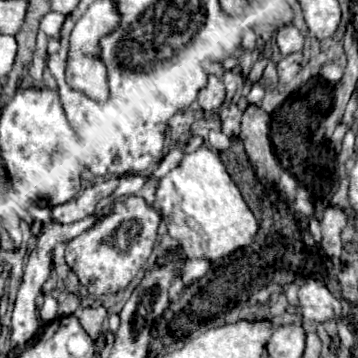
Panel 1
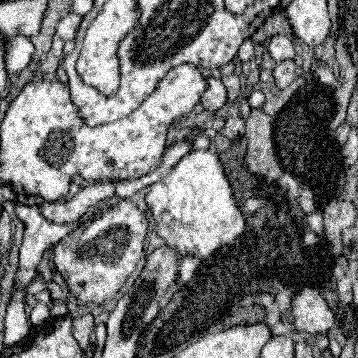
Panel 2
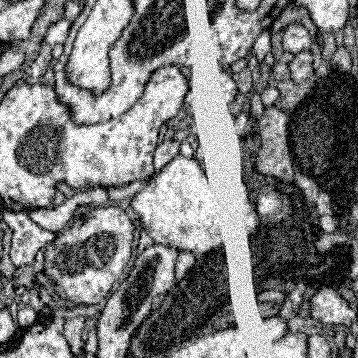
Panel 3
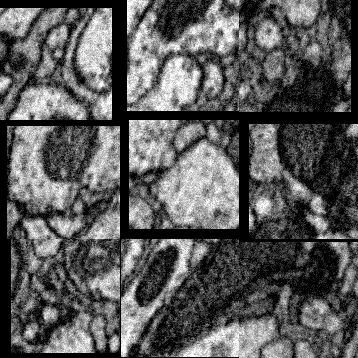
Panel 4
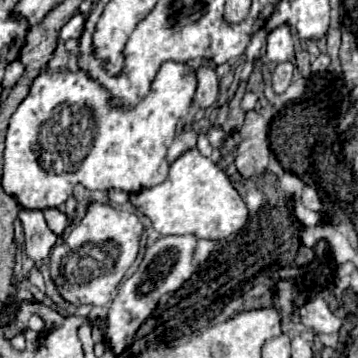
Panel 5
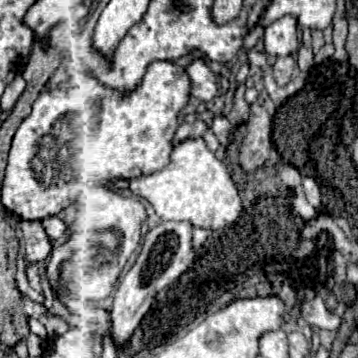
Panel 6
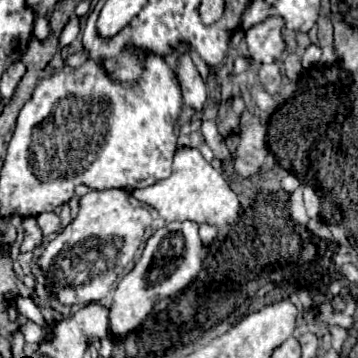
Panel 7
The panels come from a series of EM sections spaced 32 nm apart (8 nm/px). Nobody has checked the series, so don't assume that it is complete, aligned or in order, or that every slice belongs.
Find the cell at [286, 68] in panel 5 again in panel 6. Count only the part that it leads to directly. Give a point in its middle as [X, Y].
[284, 69]

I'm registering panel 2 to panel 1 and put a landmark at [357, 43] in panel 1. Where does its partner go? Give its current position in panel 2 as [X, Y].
[348, 52]

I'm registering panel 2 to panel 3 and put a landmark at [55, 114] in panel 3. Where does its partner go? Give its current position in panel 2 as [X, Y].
[73, 111]

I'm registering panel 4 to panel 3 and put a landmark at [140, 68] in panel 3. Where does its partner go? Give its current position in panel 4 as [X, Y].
[155, 56]

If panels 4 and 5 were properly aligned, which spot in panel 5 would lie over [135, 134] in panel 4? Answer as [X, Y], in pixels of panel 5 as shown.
[128, 148]

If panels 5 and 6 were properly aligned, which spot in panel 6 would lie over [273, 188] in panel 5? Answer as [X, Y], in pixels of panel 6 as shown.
[272, 183]

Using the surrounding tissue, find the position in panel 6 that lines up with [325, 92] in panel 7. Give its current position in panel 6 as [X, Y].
[331, 87]

